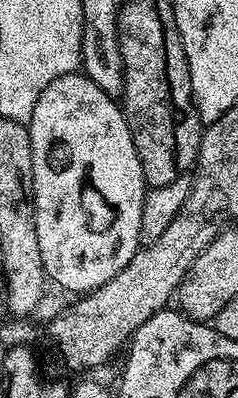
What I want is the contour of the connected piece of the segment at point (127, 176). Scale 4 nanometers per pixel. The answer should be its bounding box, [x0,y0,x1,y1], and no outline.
[26,72,146,292]

